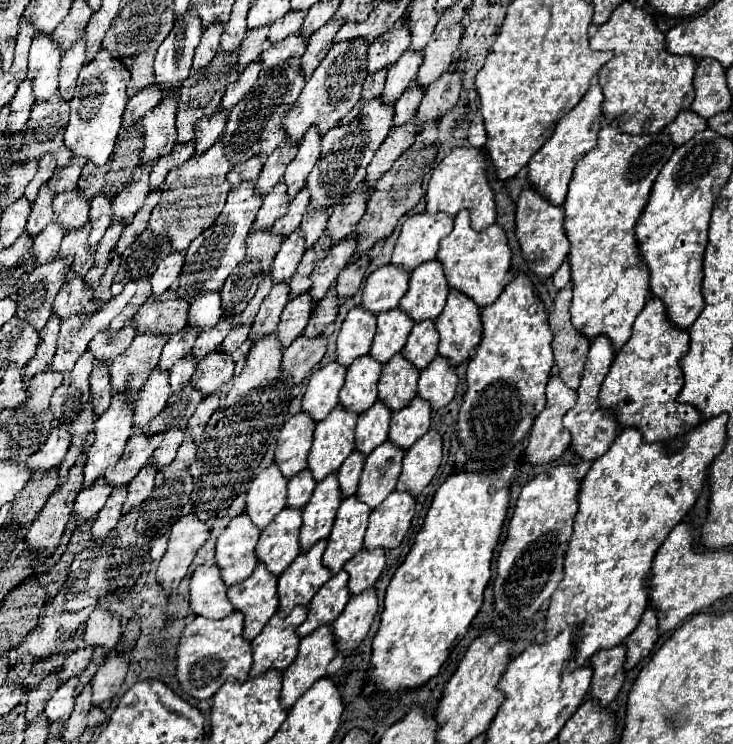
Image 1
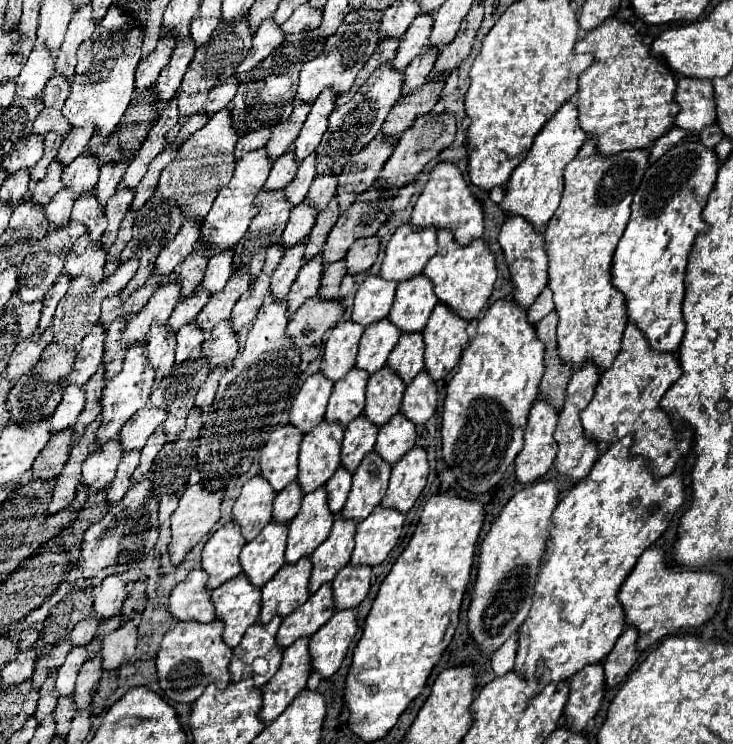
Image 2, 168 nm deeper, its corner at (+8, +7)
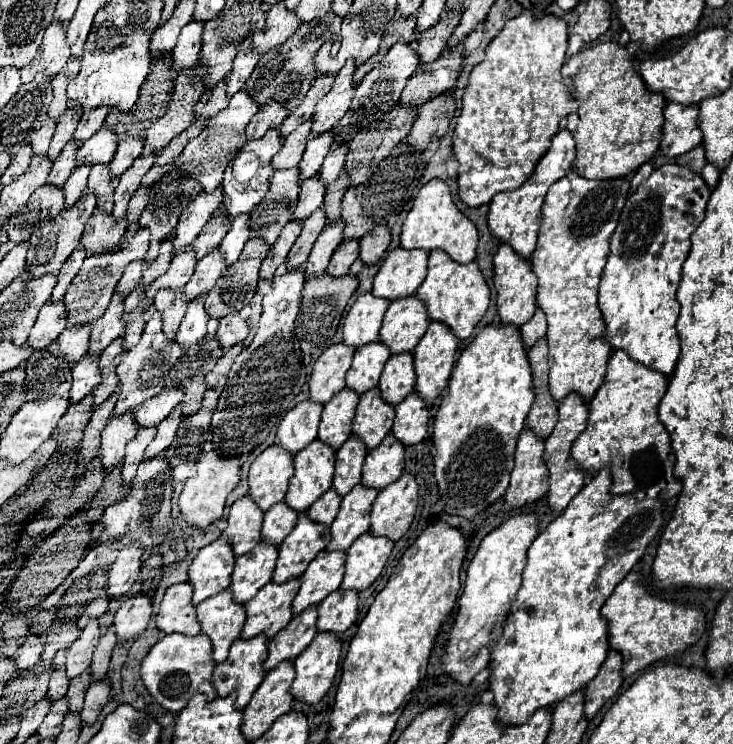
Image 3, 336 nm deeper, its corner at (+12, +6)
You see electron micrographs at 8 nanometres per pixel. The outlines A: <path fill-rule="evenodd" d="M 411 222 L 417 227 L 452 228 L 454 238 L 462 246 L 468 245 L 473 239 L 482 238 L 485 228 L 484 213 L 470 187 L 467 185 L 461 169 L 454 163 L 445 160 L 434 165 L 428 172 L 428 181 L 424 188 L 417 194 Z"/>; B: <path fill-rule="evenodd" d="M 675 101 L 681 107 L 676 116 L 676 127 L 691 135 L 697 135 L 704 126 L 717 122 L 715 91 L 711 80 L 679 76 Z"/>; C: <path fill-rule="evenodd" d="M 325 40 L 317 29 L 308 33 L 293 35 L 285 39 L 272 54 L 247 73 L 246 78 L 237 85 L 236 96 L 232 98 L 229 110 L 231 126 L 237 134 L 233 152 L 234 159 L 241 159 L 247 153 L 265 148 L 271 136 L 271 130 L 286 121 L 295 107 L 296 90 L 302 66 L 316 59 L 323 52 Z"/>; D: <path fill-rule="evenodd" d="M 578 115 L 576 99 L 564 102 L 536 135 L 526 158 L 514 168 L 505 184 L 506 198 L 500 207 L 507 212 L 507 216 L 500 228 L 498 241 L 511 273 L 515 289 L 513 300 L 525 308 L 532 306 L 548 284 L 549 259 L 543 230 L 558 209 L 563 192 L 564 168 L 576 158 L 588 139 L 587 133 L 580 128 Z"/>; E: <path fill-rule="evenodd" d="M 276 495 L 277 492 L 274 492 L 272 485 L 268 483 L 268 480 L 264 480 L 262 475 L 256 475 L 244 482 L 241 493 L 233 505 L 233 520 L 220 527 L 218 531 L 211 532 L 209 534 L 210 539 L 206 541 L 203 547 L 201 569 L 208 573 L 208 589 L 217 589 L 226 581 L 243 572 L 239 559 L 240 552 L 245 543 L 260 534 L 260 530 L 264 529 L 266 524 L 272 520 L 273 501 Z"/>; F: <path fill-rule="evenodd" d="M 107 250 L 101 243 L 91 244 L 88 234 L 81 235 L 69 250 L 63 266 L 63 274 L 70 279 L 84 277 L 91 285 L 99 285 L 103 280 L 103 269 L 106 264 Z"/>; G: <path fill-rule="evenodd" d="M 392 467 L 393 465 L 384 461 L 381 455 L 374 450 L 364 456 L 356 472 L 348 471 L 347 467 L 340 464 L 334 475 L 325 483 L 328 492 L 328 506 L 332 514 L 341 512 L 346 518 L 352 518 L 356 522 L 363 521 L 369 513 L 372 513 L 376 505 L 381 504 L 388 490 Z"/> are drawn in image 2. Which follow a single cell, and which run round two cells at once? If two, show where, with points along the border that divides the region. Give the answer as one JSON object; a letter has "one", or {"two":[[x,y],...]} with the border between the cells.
{"A":"one","B":"one","C":{"two":[[271,129],[264,127],[252,130],[238,139]]},"D":{"two":[[507,214],[519,214],[525,217],[537,229],[542,230]]},"E":{"two":[[232,520],[240,526],[241,534],[246,541]]},"F":"one","G":{"two":[[353,472],[349,491],[341,512]]}}

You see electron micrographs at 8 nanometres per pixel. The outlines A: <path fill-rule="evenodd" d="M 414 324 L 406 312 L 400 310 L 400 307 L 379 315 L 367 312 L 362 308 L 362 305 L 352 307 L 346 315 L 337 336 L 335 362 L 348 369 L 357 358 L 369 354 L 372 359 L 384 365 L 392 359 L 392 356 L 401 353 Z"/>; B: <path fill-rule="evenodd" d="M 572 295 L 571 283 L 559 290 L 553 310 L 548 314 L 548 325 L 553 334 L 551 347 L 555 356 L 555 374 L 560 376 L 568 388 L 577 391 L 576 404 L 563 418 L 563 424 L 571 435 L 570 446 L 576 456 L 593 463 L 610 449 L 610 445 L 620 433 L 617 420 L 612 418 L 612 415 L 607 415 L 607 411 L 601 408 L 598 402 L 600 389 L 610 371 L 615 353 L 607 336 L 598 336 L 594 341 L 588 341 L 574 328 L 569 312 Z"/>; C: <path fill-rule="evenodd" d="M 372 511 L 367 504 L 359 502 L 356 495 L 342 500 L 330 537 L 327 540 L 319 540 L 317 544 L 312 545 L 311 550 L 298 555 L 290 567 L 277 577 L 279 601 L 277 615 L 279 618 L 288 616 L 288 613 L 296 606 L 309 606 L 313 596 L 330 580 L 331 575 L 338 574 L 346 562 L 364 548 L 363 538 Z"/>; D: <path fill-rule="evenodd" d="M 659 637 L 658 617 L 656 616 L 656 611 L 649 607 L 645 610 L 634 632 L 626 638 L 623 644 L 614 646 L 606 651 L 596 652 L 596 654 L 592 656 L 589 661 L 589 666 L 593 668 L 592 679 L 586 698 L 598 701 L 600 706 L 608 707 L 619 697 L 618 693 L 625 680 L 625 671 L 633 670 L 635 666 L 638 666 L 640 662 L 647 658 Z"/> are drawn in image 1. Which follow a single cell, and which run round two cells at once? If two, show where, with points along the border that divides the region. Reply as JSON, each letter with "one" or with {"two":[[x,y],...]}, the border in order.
{"A":{"two":[[377,315],[375,332],[369,353]]},"B":{"two":[[591,341],[584,366],[577,391]]},"C":{"two":[[327,540],[321,562],[331,574]]},"D":{"two":[[624,643],[625,659],[623,661],[623,668],[625,670]]}}

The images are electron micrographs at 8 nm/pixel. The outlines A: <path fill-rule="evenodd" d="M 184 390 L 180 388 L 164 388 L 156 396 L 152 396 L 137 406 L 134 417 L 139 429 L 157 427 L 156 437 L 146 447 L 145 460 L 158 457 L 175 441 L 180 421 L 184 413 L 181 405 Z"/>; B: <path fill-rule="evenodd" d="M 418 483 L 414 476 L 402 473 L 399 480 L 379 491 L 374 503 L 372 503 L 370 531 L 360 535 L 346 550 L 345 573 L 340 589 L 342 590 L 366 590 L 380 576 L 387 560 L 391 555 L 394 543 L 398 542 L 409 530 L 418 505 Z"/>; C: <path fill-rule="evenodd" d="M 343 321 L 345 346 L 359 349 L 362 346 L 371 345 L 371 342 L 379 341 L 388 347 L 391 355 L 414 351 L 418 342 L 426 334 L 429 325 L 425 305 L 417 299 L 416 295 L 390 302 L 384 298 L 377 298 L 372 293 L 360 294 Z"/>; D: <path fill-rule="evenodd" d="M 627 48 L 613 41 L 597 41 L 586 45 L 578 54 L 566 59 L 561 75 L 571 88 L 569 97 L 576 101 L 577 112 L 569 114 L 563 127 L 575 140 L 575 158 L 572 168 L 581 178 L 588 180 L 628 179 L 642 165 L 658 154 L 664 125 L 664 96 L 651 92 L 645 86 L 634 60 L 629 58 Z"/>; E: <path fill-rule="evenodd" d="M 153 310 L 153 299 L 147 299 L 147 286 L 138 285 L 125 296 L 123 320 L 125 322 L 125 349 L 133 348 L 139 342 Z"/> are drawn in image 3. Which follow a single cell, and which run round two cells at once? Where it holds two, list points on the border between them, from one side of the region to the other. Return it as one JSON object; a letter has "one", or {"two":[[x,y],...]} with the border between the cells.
{"A":{"two":[[180,405],[177,404],[157,426]]},"B":{"two":[[369,531],[375,535],[384,535],[394,542]]},"C":{"two":[[391,302],[385,310],[379,327],[379,340]]},"D":"one","E":"one"}

